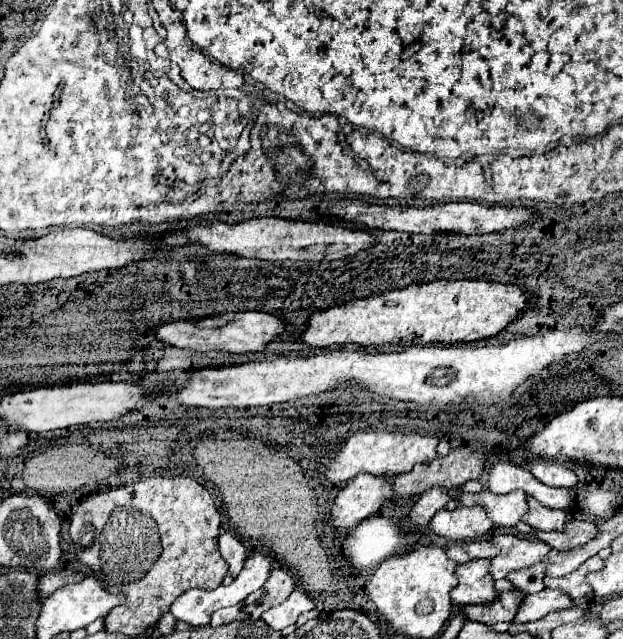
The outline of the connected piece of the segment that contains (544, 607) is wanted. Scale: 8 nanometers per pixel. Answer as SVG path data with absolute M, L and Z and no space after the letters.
M543 589L533 595L525 595L523 603L517 609L517 615L513 617L511 623L529 623L537 621L553 611L559 609L569 609L573 607L573 601L559 589Z

